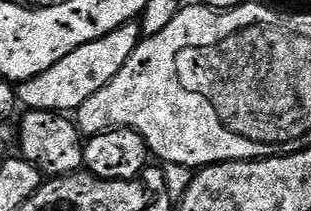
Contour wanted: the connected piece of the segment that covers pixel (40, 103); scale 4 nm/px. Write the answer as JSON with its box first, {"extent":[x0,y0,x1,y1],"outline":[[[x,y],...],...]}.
{"extent":[17,20,142,114],"outline":[[[134,20],[124,22],[105,38],[91,40],[75,48],[75,52],[67,52],[59,64],[51,64],[47,72],[39,72],[39,76],[17,86],[18,103],[25,110],[53,110],[57,114],[76,112],[89,97],[99,92],[99,88],[107,88],[107,84],[119,76],[119,68],[131,60],[131,52],[135,52],[142,37],[141,23]]]}

